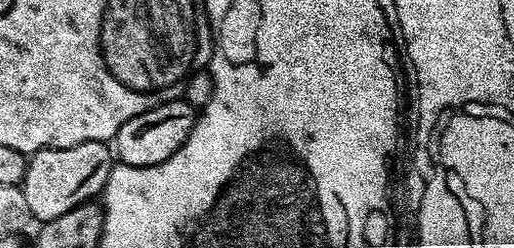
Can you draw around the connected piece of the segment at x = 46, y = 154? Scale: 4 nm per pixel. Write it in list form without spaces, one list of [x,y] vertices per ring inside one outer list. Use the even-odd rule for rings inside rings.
[[[84,141],[71,147],[46,147],[35,151],[26,161],[22,192],[28,201],[31,216],[39,224],[52,221],[68,209],[89,203],[106,190],[110,171],[116,165],[116,156],[106,143]]]

